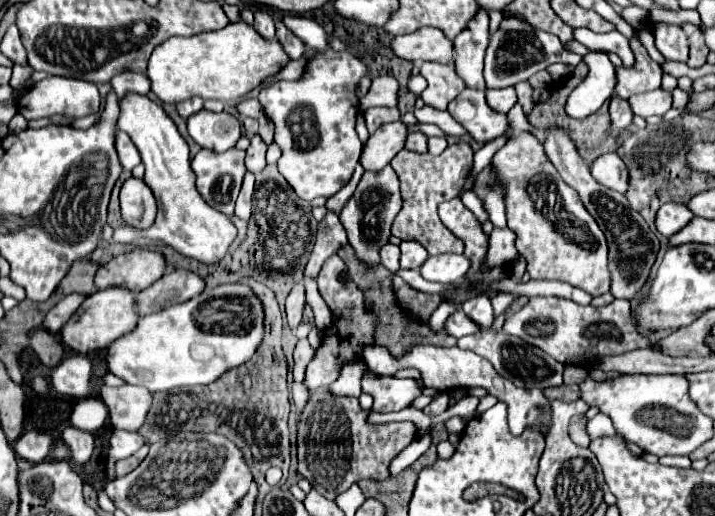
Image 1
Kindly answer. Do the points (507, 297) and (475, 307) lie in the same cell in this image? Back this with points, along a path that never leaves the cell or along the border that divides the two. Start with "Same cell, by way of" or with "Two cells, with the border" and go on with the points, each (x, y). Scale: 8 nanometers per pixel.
Two cells, with the border (491, 296), (492, 307), (496, 318)

